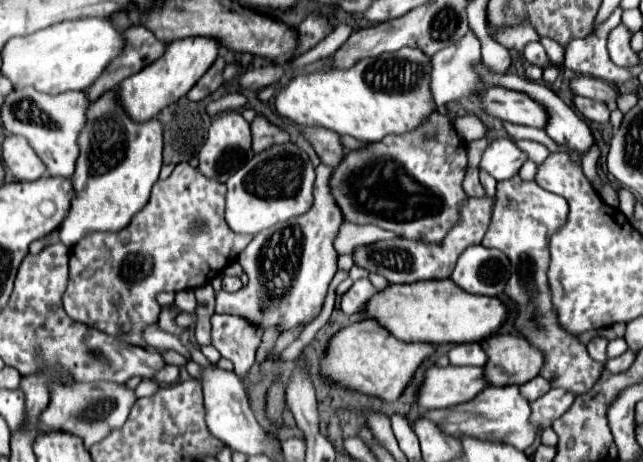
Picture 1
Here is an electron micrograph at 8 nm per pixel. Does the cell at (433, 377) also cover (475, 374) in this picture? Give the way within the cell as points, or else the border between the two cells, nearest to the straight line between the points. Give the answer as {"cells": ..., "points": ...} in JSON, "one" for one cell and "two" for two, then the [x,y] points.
{"cells":"one","points":[[454,375]]}

